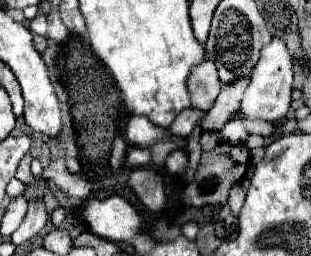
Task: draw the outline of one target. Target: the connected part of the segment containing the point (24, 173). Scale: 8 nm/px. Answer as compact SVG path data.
M26 153L24 157L22 157L22 161L20 161L20 165L18 165L18 169L16 169L16 179L20 179L22 183L36 183L38 179L36 177L32 177L32 173L30 173L30 161L32 161L32 155L30 153Z

